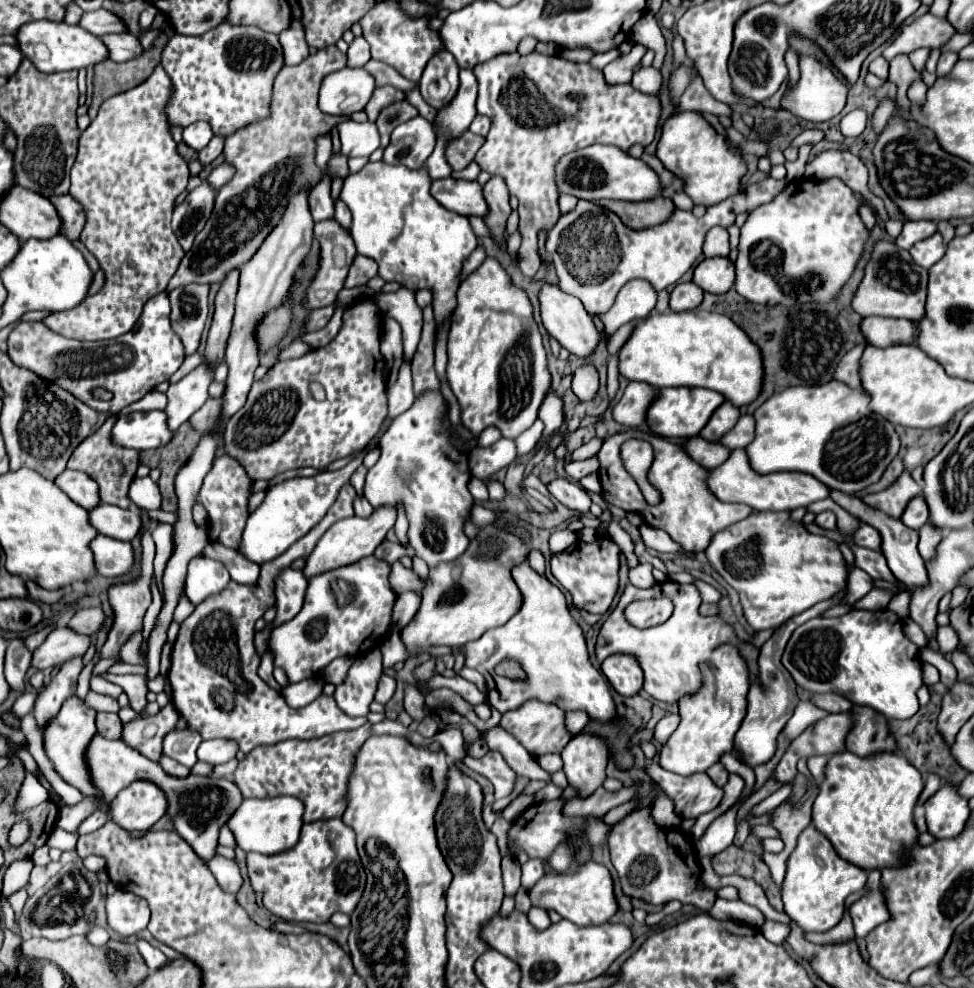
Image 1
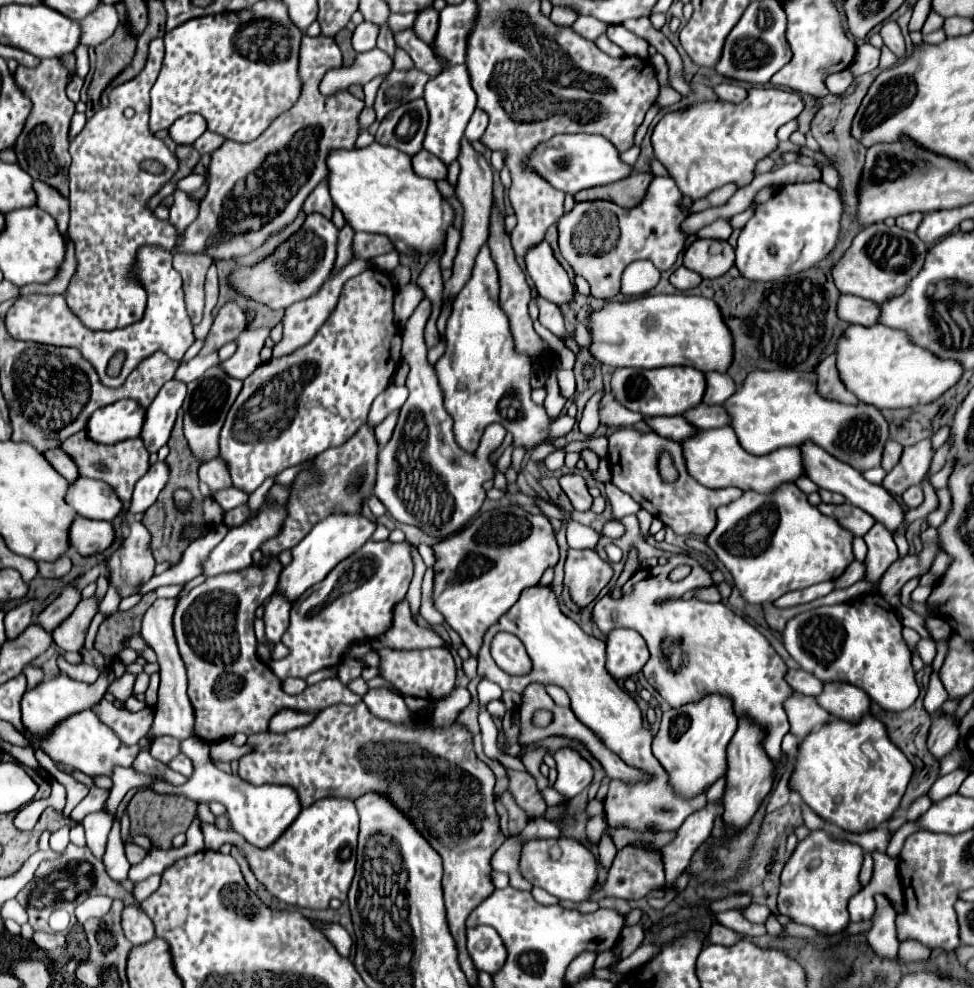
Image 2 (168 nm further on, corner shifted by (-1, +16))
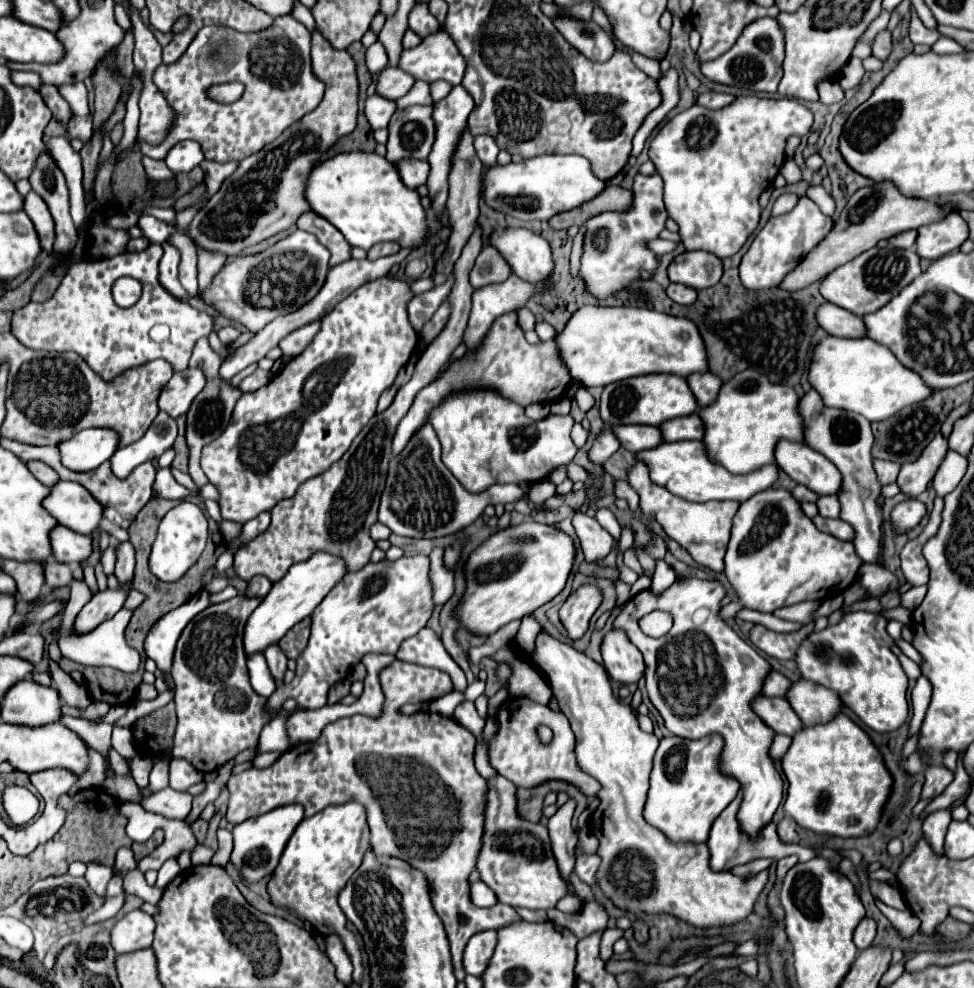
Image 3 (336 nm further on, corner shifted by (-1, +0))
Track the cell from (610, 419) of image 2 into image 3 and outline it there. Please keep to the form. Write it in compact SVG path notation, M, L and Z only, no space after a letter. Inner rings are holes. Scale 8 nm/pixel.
M605 424L603 430L601 430L601 432L597 434L597 438L593 440L593 446L591 446L591 450L589 450L589 458L591 458L593 462L597 462L597 464L603 464L613 452L619 450L619 446L621 446L621 444L619 444L613 428Z

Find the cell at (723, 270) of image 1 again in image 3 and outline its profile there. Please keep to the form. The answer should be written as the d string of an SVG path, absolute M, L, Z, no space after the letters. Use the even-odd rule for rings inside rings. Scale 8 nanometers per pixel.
M683 252L669 264L669 280L695 290L717 284L723 276L723 260L711 252Z

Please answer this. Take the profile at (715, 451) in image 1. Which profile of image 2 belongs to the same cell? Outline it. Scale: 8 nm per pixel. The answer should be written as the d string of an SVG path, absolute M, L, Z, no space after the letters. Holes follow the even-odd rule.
M657 416L657 418L645 418L645 422L655 434L677 442L693 436L695 432L695 428L683 416Z

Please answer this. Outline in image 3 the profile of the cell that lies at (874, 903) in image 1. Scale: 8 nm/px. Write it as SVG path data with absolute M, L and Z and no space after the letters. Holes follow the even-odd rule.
M865 916L865 918L859 922L859 926L855 928L855 934L853 934L855 944L857 944L859 950L865 950L865 948L871 946L871 942L873 942L873 938L875 938L875 930L877 930L877 926L875 926L875 922L873 922L871 918Z

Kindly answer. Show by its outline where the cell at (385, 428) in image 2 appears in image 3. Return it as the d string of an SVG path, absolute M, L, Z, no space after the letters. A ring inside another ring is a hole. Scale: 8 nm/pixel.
M505 312L503 316L499 316L493 322L487 338L483 340L483 346L477 352L451 364L449 370L439 380L431 382L415 396L407 416L399 422L399 426L395 430L391 452L395 456L405 448L405 444L413 436L413 432L427 420L431 408L437 406L441 402L441 398L451 390L495 388L503 396L519 402L521 406L529 406L533 402L559 400L565 394L569 382L571 382L571 376L569 376L569 370L565 368L565 364L561 364L561 354L557 352L557 344L553 340L539 342L535 346L529 344L525 340L525 334L523 334L519 322L517 322L517 312Z

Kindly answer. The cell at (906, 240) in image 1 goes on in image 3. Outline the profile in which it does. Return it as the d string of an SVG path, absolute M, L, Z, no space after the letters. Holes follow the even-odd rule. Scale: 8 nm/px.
M907 230L907 232L901 232L893 238L889 238L891 246L895 246L895 248L911 248L915 244L915 240L917 240L917 230Z

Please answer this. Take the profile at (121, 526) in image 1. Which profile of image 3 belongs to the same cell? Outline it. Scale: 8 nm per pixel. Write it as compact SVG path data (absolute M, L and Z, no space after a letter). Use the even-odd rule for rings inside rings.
M59 480L43 500L43 506L61 526L67 526L77 534L91 536L103 520L101 504L77 482Z

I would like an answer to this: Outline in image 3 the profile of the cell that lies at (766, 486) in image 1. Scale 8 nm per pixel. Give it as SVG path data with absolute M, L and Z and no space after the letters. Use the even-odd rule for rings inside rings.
M681 440L681 442L663 442L653 450L645 450L637 454L639 460L645 460L645 464L651 470L651 480L657 482L659 486L667 488L669 492L673 492L675 496L681 496L685 500L691 502L709 502L709 500L737 500L737 502L745 502L751 496L755 496L757 492L769 490L773 488L773 484L779 478L779 468L777 464L769 464L757 472L749 472L749 474L731 474L727 468L721 468L721 464L717 464L715 460L709 458L709 452L705 448L705 444L701 440Z

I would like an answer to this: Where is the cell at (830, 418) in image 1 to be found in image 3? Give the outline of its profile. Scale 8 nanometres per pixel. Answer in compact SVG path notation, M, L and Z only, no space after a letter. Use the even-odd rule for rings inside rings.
M755 370L735 374L723 384L715 404L699 410L699 416L705 420L703 442L709 456L735 474L753 472L765 464L773 464L779 440L801 442L801 416L797 404L799 396L789 386L771 384Z

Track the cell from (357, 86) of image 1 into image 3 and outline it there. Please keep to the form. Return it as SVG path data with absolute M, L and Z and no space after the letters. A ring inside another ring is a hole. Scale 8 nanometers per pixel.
M387 66L379 76L377 76L377 94L385 96L387 100L397 100L409 92L413 86L415 78L401 68Z

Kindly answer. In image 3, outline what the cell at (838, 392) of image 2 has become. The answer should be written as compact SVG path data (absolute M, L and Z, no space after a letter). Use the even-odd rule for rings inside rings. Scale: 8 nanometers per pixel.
M809 390L801 398L801 416L805 420L805 440L811 448L821 452L829 458L843 476L843 492L839 494L841 500L841 518L855 528L855 550L863 562L877 562L879 556L879 538L881 538L881 512L875 504L881 484L875 478L875 470L871 464L871 446L873 446L873 432L871 422L859 414L849 414L839 408L829 408L823 404L817 390Z

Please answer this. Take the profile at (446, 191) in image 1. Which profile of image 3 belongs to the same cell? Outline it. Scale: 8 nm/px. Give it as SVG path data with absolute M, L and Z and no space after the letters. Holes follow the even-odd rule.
M401 160L397 162L397 170L401 174L401 180L409 188L419 188L427 184L429 178L429 164L421 160Z

